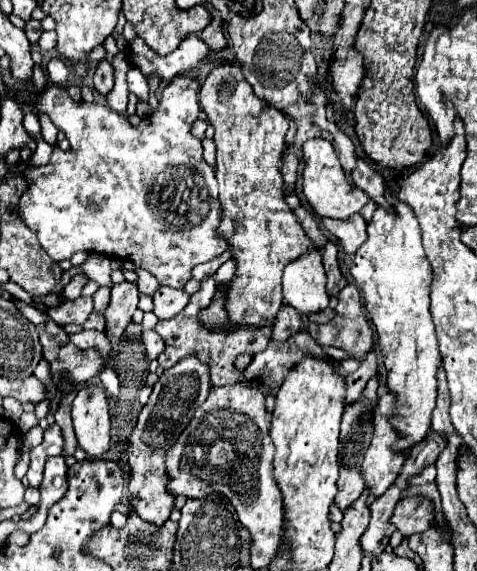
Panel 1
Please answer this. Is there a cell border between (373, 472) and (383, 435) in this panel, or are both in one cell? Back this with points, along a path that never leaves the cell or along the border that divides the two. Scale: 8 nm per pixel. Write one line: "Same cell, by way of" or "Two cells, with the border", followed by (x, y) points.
Same cell, by way of (381, 454)

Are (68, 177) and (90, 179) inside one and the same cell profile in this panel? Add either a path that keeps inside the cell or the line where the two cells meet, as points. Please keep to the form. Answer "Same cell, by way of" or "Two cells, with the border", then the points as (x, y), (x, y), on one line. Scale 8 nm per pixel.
Same cell, by way of (78, 180)

